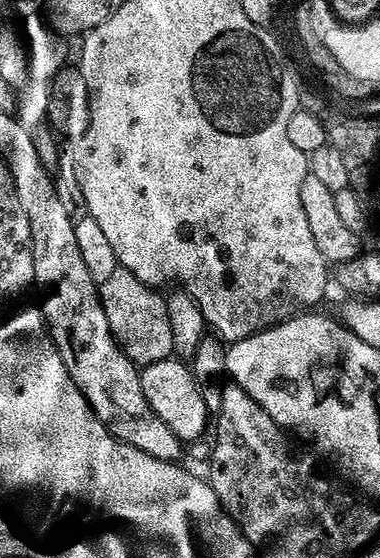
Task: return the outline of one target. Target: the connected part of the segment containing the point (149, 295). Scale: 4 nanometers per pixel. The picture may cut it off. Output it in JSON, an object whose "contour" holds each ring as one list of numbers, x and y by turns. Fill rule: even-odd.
{"contour":[[118,265,116,272,100,283,98,295,104,304,104,316,108,316,108,328,112,328,112,336,135,366,141,368,156,364,174,354,172,324,168,324,166,300,155,287,136,280,128,268]]}

